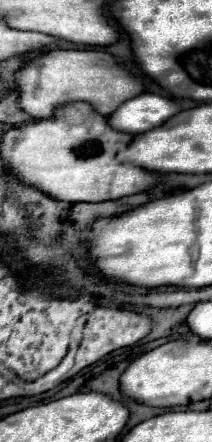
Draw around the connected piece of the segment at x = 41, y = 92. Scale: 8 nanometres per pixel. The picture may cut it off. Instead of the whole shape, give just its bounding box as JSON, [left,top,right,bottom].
[16,50,144,118]

